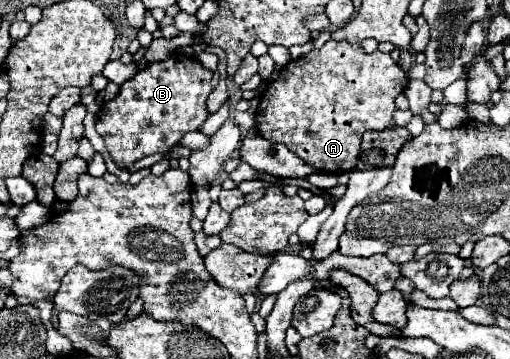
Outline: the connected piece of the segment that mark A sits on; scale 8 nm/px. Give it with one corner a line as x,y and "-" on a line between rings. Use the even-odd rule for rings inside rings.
327,41
321,49
289,61
259,97
257,133
287,145
321,173
355,169
365,131
387,129
393,123
393,99
407,87
405,71
389,53
365,53
361,45

